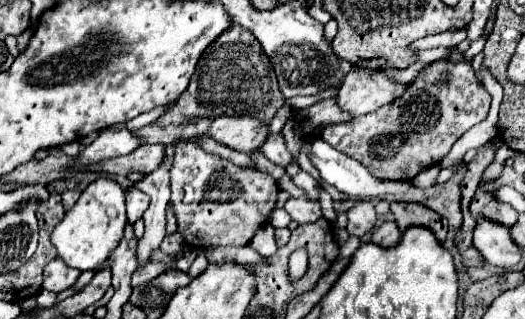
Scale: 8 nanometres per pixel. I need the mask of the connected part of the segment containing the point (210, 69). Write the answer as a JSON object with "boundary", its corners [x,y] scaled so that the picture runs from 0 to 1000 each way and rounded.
{"boundary":[[[446,75],[430,107],[419,107],[396,157],[381,176],[373,226],[350,282],[350,295],[339,307],[339,320],[297,382],[354,382],[362,370],[381,364],[469,364],[484,357],[488,370],[499,370],[499,382],[514,389],[518,364],[526,357],[526,282],[530,270],[507,276],[503,257],[526,257],[522,213],[514,207],[514,188],[507,182],[507,163],[499,157],[495,132],[484,119],[484,107],[457,75]]]}

